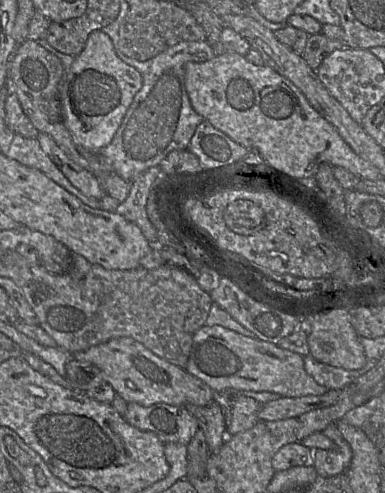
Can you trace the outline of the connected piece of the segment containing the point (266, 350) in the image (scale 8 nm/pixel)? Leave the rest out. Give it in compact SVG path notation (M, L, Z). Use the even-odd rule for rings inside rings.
M204 325L193 336L185 370L206 383L217 395L226 391L273 392L282 397L322 395L328 391L305 370L303 356L278 344L244 336L225 327Z

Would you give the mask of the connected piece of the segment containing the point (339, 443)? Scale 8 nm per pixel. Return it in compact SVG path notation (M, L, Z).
M331 423L322 432L334 443L330 450L312 449L314 468L321 477L332 477L346 472L351 459L352 450L339 432L336 423Z

